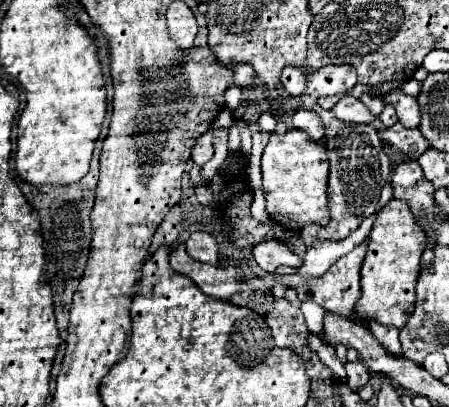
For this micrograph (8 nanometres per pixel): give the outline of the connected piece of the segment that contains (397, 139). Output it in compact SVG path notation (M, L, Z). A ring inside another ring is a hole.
M400 122L392 124L386 130L378 130L378 136L380 136L382 142L398 148L400 152L404 152L410 158L418 158L424 150L430 148L430 144L424 140L424 136L420 134L418 128L408 130Z

